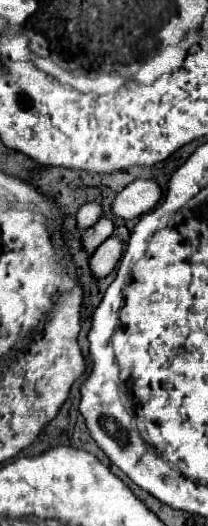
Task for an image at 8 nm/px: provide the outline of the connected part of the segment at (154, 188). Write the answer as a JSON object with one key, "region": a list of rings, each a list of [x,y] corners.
{"region":[[[134,180],[112,202],[112,212],[118,218],[130,220],[152,210],[160,200],[160,186],[154,180]]]}

